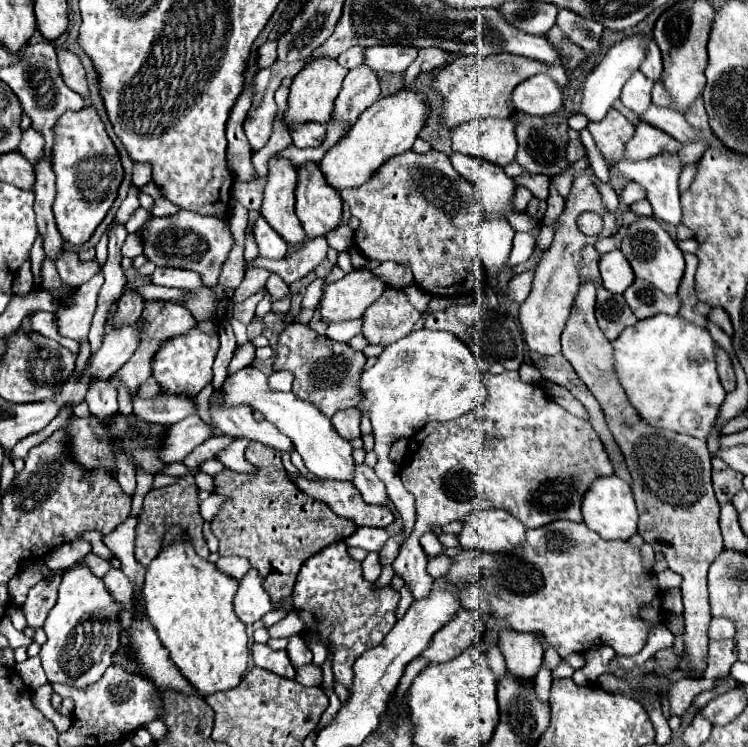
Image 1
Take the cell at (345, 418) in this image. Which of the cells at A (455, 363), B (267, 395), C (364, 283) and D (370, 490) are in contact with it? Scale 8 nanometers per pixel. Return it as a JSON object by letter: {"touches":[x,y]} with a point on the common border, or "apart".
{"A":{"touches":[357,412]},"B":{"touches":[336,432]},"C":"apart","D":"apart"}

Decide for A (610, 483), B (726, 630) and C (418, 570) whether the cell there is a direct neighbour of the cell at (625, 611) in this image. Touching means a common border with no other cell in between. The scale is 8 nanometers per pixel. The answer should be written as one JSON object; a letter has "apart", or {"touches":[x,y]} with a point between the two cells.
{"A":{"touches":[600,536]},"B":"apart","C":{"touches":[555,520]}}

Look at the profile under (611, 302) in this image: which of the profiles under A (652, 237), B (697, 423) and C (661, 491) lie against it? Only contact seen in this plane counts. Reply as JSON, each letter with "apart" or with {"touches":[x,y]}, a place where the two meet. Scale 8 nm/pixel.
{"A":"apart","B":{"touches":[623,329]},"C":{"touches":[595,317]}}

